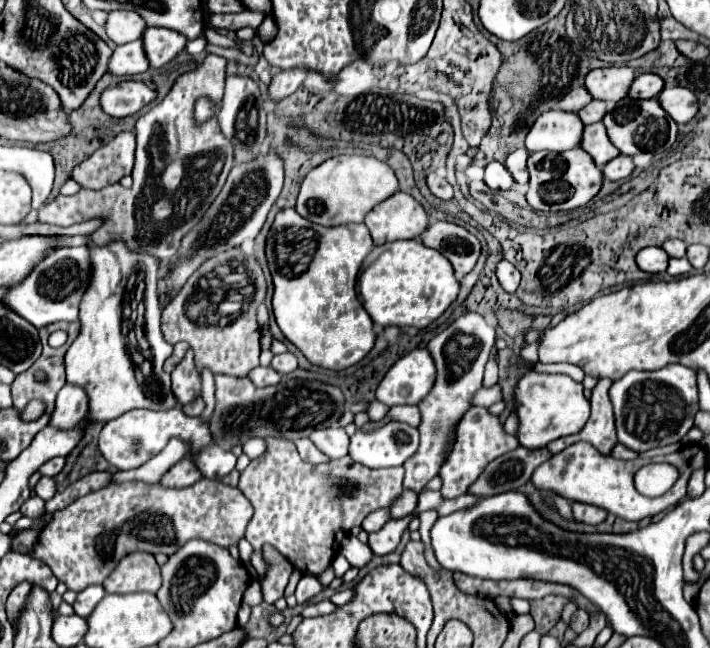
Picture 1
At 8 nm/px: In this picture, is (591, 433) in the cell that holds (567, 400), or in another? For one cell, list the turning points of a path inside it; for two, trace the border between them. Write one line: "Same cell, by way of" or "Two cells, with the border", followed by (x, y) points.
Two cells, with the border (547, 447), (551, 442), (565, 436), (571, 436), (571, 434), (580, 432), (585, 427), (587, 420), (590, 418), (590, 400)

